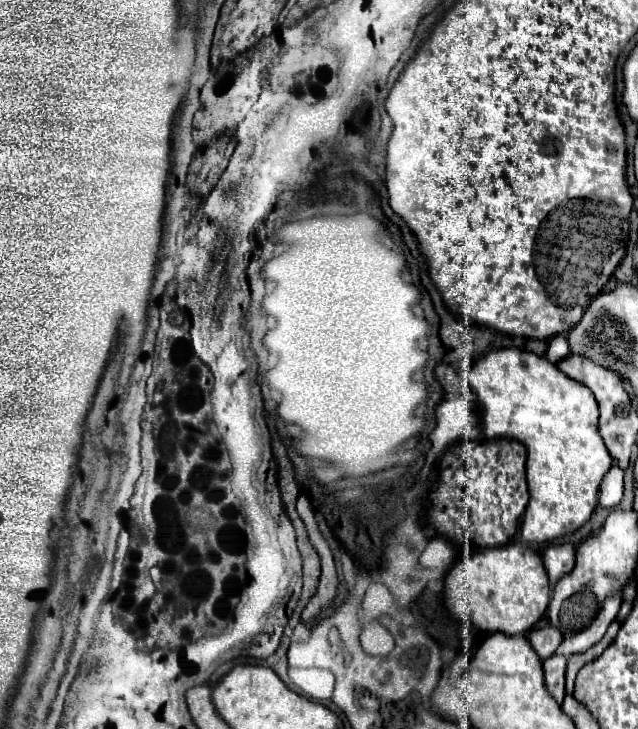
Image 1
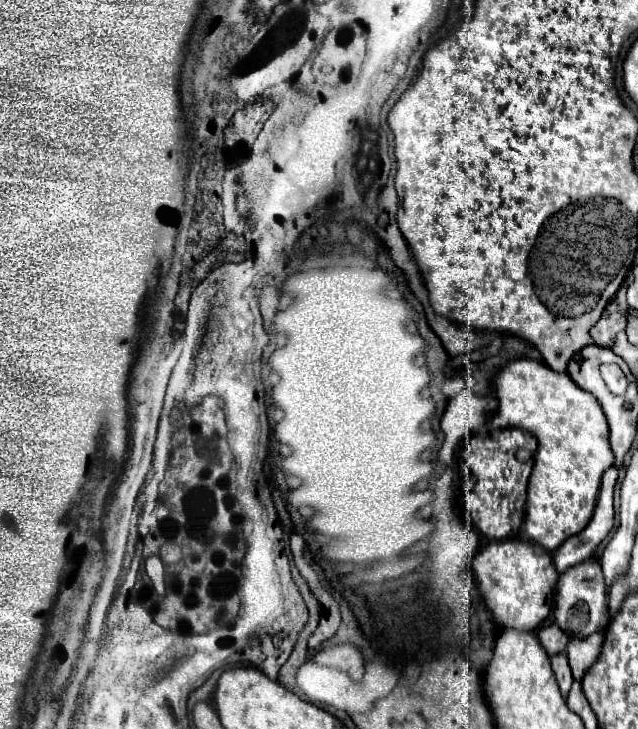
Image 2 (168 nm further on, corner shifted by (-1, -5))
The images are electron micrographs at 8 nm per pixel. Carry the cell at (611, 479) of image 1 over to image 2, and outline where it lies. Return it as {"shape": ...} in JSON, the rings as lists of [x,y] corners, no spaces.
{"shape":[[[613,467],[605,471],[599,501],[597,501],[597,507],[593,513],[593,521],[589,523],[589,527],[585,527],[579,535],[573,535],[571,539],[567,539],[553,553],[553,563],[559,573],[593,557],[597,545],[611,531],[611,527],[613,527],[613,491],[617,485],[617,477],[619,477],[619,473]]]}

